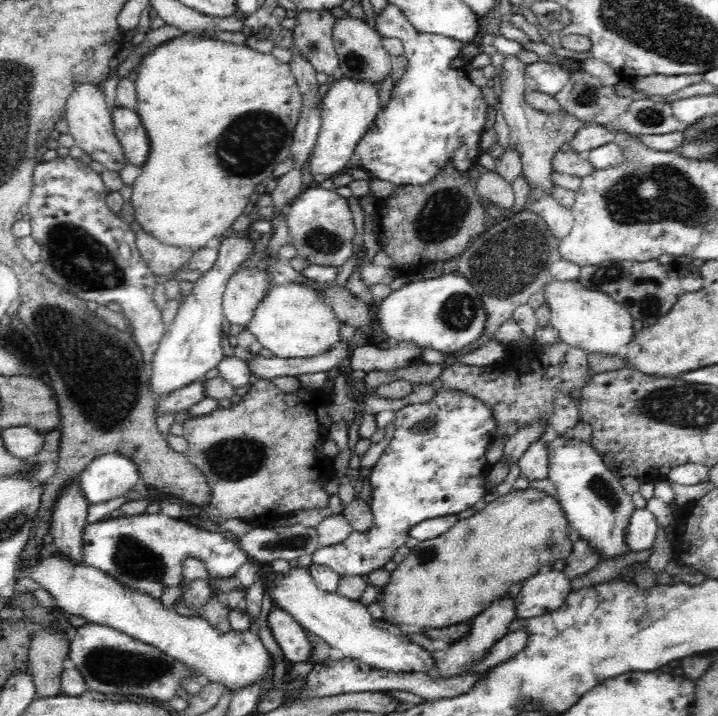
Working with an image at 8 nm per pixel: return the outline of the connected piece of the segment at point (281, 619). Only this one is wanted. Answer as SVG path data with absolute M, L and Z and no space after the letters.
M272 605L268 614L268 626L286 659L292 663L308 660L314 648L304 627L290 616L289 612Z

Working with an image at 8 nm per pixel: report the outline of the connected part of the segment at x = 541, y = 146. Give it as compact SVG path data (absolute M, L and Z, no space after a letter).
M507 55L504 62L498 67L498 73L501 80L501 99L500 99L500 112L504 115L506 123L509 126L509 142L512 147L516 147L520 151L520 161L522 161L522 175L524 179L530 183L530 189L542 189L546 193L552 190L552 174L553 164L552 159L556 151L563 143L570 143L575 132L582 128L585 124L584 121L579 120L565 112L560 115L546 114L532 108L524 98L526 89L525 84L525 68L527 67L524 62L516 55Z

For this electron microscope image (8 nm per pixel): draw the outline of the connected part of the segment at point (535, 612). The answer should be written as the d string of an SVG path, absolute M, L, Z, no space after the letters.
M550 567L527 578L517 596L517 618L540 616L560 608L572 591L570 581L566 573Z

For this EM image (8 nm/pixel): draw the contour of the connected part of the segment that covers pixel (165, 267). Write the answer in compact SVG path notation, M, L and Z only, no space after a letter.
M137 231L136 246L150 270L155 274L169 275L190 262L195 253L178 247L162 246L158 240L150 240L143 231Z

